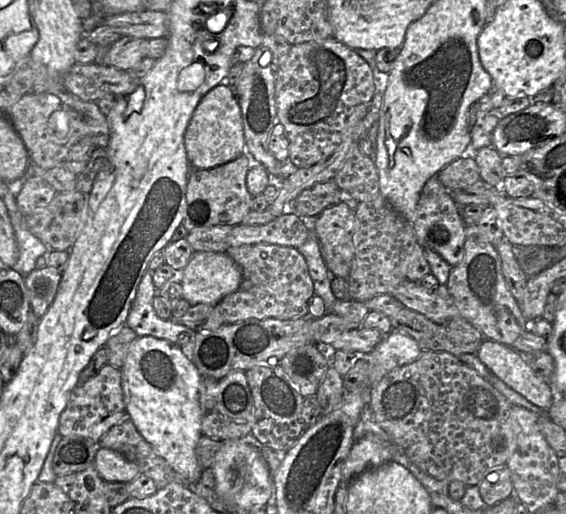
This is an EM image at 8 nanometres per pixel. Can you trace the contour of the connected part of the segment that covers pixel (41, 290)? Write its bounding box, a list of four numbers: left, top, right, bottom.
[25,267,61,319]

